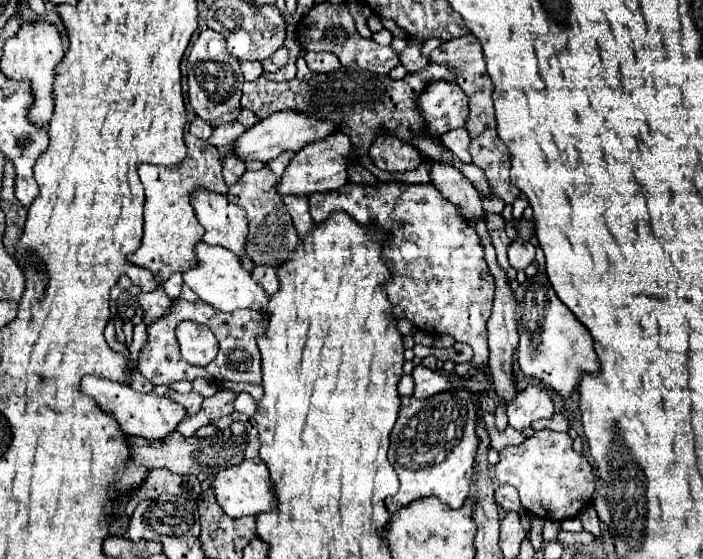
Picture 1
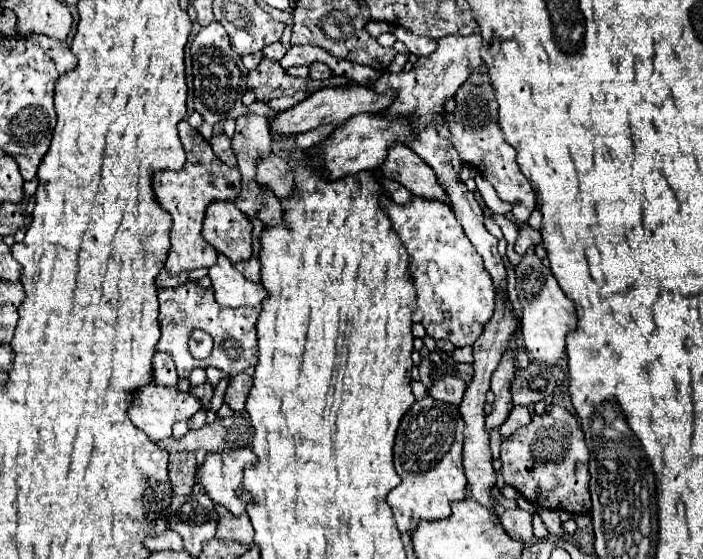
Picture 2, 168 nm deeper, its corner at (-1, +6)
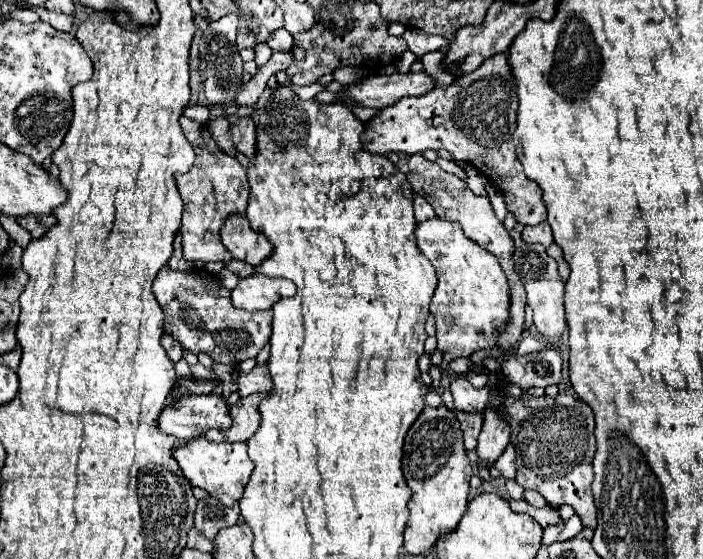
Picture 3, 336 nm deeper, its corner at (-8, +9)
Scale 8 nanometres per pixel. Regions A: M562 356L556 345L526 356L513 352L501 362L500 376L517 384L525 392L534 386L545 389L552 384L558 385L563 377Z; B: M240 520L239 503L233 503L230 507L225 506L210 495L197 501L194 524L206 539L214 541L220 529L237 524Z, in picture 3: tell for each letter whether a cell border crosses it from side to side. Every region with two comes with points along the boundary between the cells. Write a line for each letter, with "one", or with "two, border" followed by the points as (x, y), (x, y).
A: one
B: one

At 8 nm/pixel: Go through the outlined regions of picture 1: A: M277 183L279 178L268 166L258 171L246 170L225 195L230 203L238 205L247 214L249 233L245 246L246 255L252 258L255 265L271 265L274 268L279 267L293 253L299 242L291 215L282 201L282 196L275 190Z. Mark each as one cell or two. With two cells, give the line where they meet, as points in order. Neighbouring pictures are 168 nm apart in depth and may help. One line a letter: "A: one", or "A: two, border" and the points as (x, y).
A: one

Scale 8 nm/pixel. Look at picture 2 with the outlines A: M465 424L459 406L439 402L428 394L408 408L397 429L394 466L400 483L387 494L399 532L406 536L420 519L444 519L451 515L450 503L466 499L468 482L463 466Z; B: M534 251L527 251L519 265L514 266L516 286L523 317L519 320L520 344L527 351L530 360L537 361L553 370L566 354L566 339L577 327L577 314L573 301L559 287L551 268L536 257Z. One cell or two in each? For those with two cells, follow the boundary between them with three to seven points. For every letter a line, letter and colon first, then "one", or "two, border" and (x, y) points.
A: one
B: one

